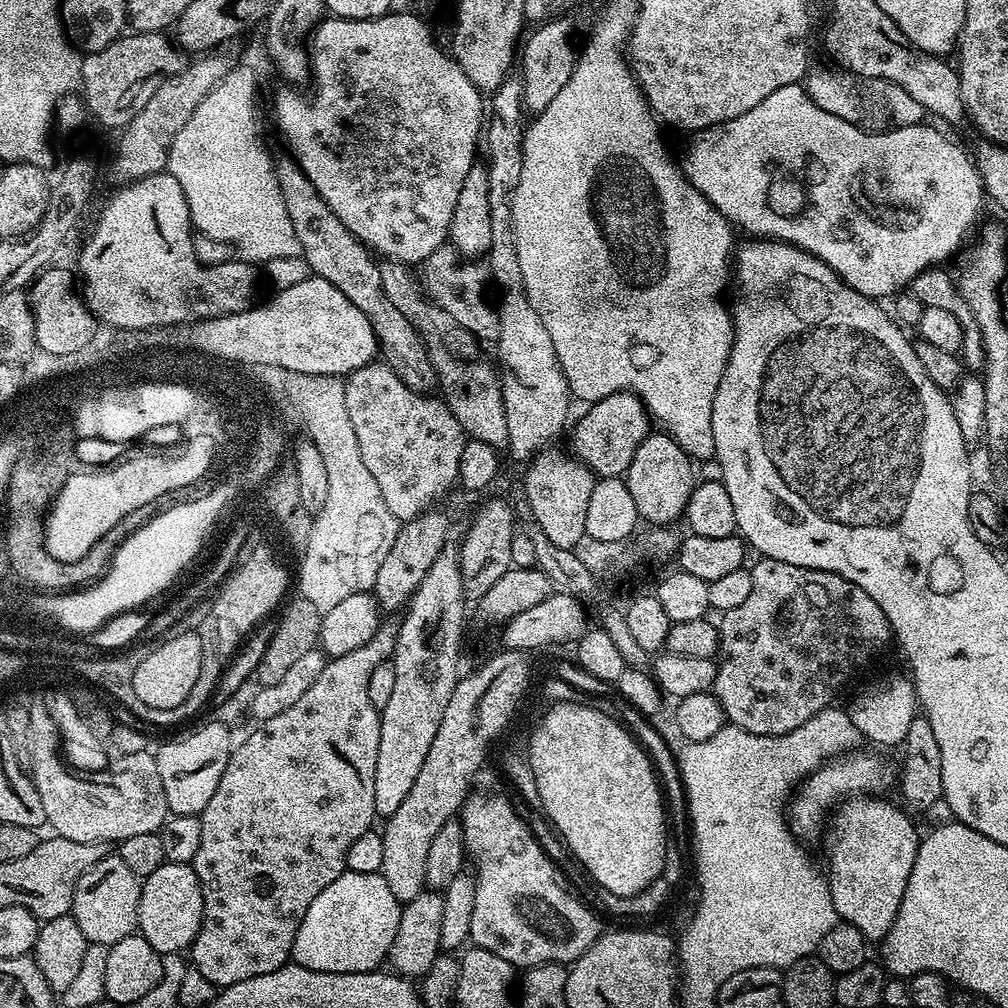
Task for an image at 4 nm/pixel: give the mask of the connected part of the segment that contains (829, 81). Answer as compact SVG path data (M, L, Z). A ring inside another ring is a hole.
M811 69L804 80L804 89L811 101L816 106L821 107L822 110L829 111L830 114L835 114L840 118L846 118L852 123L859 123L863 121L863 116L868 108L866 101L872 101L873 104L882 108L892 120L893 125L900 127L902 125L919 124L925 117L924 107L916 102L906 90L894 83L885 80L873 80L867 86L868 93L863 94L860 90L859 84L849 73L835 70L815 70Z

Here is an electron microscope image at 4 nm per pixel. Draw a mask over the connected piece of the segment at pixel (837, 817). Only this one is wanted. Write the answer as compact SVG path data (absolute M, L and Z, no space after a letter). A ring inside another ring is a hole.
M872 794L845 799L831 813L827 829L826 879L834 910L843 923L862 930L869 942L883 941L888 935L902 906L906 882L910 882L910 870L914 870L914 858L922 839L907 816L909 813L884 799L888 798L877 798Z

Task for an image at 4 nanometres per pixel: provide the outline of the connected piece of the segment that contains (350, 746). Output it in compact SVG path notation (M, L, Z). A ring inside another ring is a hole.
M381 623L379 630L366 642L366 646L358 646L358 650L350 650L350 654L333 656L327 661L318 674L314 686L290 706L290 710L282 710L282 714L274 714L274 718L263 721L256 729L245 738L244 741L237 743L232 749L232 757L226 762L226 770L222 770L222 779L218 781L218 790L214 790L214 795L210 797L210 802L206 802L206 810L200 812L199 818L202 822L202 846L198 846L198 854L194 854L192 859L192 868L196 872L196 877L202 890L202 922L198 934L192 940L190 953L191 967L202 978L215 985L217 989L229 988L234 986L234 982L246 982L246 978L258 978L258 974L270 974L278 971L283 964L289 963L292 954L292 943L298 934L298 926L304 917L304 911L338 878L346 871L346 854L350 850L350 845L362 838L373 827L372 824L378 820L374 800L374 776L375 766L377 765L379 732L380 732L380 714L370 702L370 673L378 665L391 661L392 653L396 650L396 634L398 628L395 623Z

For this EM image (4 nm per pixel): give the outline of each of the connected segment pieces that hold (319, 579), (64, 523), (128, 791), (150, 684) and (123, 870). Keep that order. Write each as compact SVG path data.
M329 376L327 380L296 380L296 384L292 384L292 396L296 396L296 404L304 408L303 427L308 427L307 435L322 453L326 462L326 482L330 485L330 491L326 493L326 506L315 513L310 534L302 545L304 557L300 560L299 595L314 602L322 614L328 612L330 606L338 606L342 598L350 598L350 594L358 594L371 585L378 574L378 566L382 566L382 558L386 558L386 554L390 554L390 546L394 546L398 527L394 514L383 501L378 483L374 482L373 475L362 462L357 435L346 410L344 386L345 381L338 376Z
M186 460L182 466L162 466L154 472L124 472L118 462L118 470L111 466L99 470L80 470L67 477L55 499L46 512L44 525L44 545L50 556L63 562L81 559L96 542L112 527L122 522L134 510L146 506L148 501L163 501L167 492L188 488L191 484L203 481L210 470L202 470L200 464Z
M44 706L33 707L29 716L30 775L42 801L47 825L50 828L52 826L51 831L55 835L69 838L72 842L116 844L137 834L159 831L170 813L156 758L136 756L124 760L115 773L78 779L64 769L59 762L59 755L55 753L55 719Z
M199 631L179 632L161 639L164 641L157 648L143 653L138 668L134 670L134 691L141 701L146 702L147 706L154 710L174 710L174 706L182 706L182 702L190 698L194 682L198 682L198 670L202 670L204 647L200 641Z
M105 854L98 863L94 866L90 866L90 870L86 870L86 874L82 874L82 878L78 878L76 883L76 889L74 890L74 898L72 899L72 911L71 916L74 918L74 922L78 922L78 927L81 928L82 934L86 934L89 945L92 946L111 946L114 942L122 942L122 938L133 935L137 931L140 922L140 890L142 887L141 877L134 874L134 870L130 870L130 866L126 866L126 862L122 862L122 858L119 854Z

